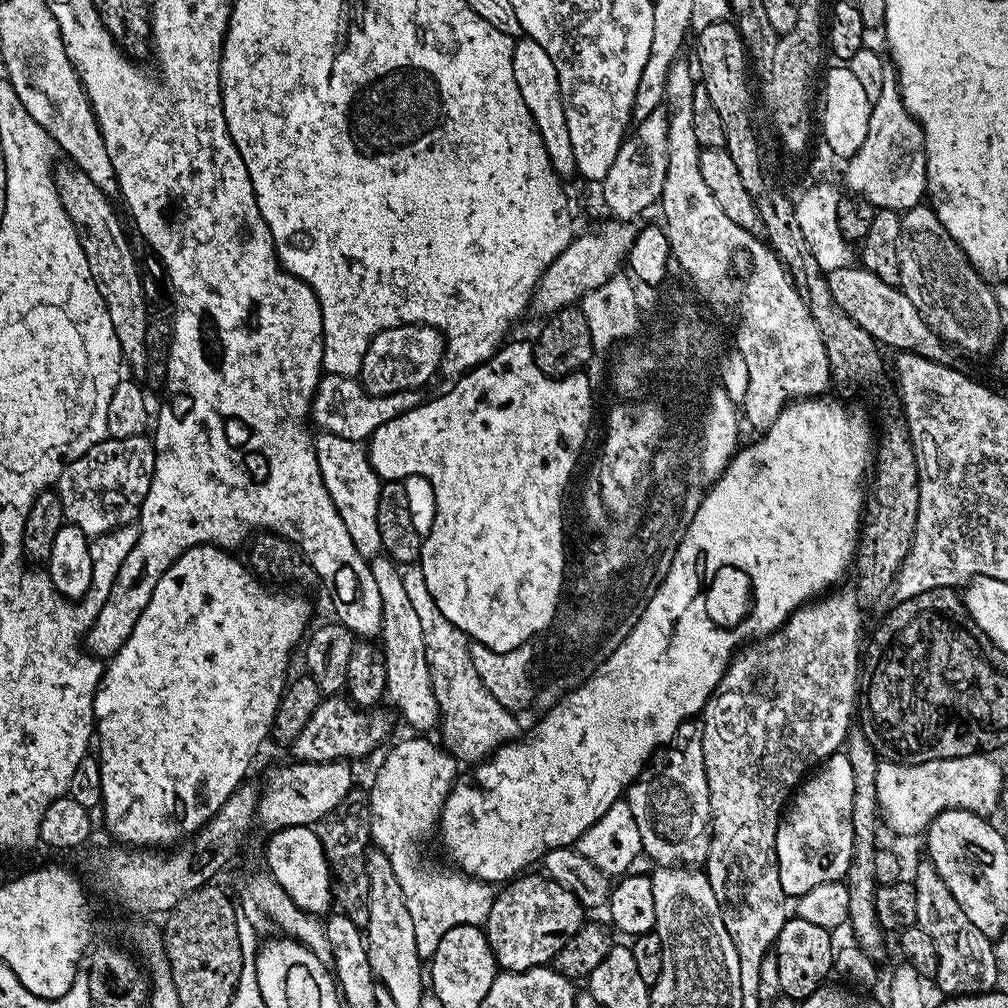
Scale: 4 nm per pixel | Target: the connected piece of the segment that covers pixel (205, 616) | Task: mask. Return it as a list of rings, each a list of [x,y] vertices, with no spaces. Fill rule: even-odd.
[[[200,544],[197,548],[188,548],[180,556],[175,557],[171,561],[172,564],[161,571],[158,578],[158,586],[154,586],[154,590],[148,597],[148,605],[146,610],[142,610],[142,618],[138,618],[138,623],[134,625],[134,630],[130,630],[130,638],[126,638],[126,642],[117,650],[116,655],[111,657],[107,661],[104,669],[104,675],[100,678],[100,687],[96,689],[96,697],[94,698],[94,714],[96,715],[94,721],[94,732],[98,737],[98,744],[100,740],[100,752],[98,751],[98,759],[100,762],[100,804],[102,809],[104,808],[104,824],[108,827],[110,835],[124,846],[135,846],[137,849],[144,850],[156,850],[161,846],[172,846],[177,842],[199,832],[202,825],[207,822],[208,819],[213,816],[218,809],[222,806],[222,802],[226,802],[226,798],[230,798],[230,794],[236,788],[239,788],[241,784],[245,783],[246,777],[244,776],[248,772],[248,767],[252,764],[252,759],[256,756],[256,751],[260,748],[260,743],[265,739],[266,741],[270,736],[270,729],[272,727],[272,719],[274,714],[278,710],[278,702],[280,696],[283,694],[286,681],[289,679],[290,673],[288,673],[288,655],[292,651],[301,647],[302,641],[305,639],[306,633],[309,631],[310,623],[308,619],[312,616],[312,608],[303,600],[300,596],[291,596],[291,591],[288,590],[276,590],[280,592],[271,592],[262,581],[259,580],[257,573],[253,571],[247,563],[244,564],[240,560],[235,560],[231,551],[218,548],[215,544]]]

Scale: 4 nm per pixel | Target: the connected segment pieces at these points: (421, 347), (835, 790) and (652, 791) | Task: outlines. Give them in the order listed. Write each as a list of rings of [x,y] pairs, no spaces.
[[[403,324],[397,328],[384,328],[373,340],[368,343],[366,354],[362,358],[362,366],[358,379],[364,385],[364,391],[372,396],[385,396],[395,392],[411,392],[423,389],[423,384],[435,372],[439,373],[444,359],[444,334],[436,328],[425,324]]]
[[[835,752],[795,789],[790,807],[776,828],[778,878],[782,882],[785,897],[799,898],[806,894],[806,890],[822,886],[822,882],[834,882],[847,877],[854,838],[853,810],[854,770],[850,770],[847,754]]]
[[[689,718],[678,726],[671,744],[661,747],[644,765],[640,776],[628,787],[626,799],[638,822],[638,834],[642,838],[643,855],[658,866],[700,866],[708,858],[712,841],[712,811],[710,810],[710,786],[706,778],[706,762],[702,754],[703,727]]]

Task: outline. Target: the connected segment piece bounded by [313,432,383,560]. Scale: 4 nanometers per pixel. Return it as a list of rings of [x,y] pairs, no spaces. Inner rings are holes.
[[[329,432],[317,433],[313,444],[323,484],[339,512],[339,517],[345,523],[354,546],[363,557],[369,560],[375,558],[383,551],[377,516],[382,480],[368,460],[367,447],[361,441],[339,438]]]

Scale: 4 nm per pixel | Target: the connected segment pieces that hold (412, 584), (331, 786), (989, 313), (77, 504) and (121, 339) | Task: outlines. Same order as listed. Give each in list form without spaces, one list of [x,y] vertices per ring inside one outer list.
[[[409,565],[403,571],[403,578],[422,627],[431,684],[440,712],[440,731],[442,730],[445,738],[450,742],[451,755],[459,763],[477,763],[491,755],[500,745],[513,741],[521,735],[520,726],[514,718],[515,713],[511,709],[502,707],[501,703],[484,687],[479,673],[473,672],[474,661],[470,657],[469,638],[439,609],[440,603],[433,595],[428,585],[428,576],[423,576],[420,566]]]
[[[291,762],[285,768],[276,768],[268,776],[268,781],[262,784],[262,795],[258,809],[258,824],[265,828],[265,833],[277,832],[279,828],[302,826],[303,824],[315,826],[318,818],[330,814],[338,805],[349,799],[348,791],[352,788],[352,767],[348,762],[329,762],[326,764],[306,764]]]
[[[927,203],[916,204],[901,215],[898,266],[899,287],[945,345],[953,344],[968,356],[991,357],[995,353],[1005,331],[1005,317],[993,285],[976,271]]]
[[[147,435],[99,440],[77,460],[63,465],[54,481],[65,521],[77,524],[89,538],[106,536],[140,519],[140,507],[150,490],[156,465],[156,445]]]
[[[57,163],[52,181],[58,190],[58,198],[76,227],[90,274],[102,294],[102,302],[114,322],[114,334],[118,334],[118,346],[125,365],[137,370],[146,366],[146,326],[150,319],[148,300],[144,297],[144,280],[140,277],[140,264],[136,252],[124,233],[124,224],[118,213],[112,209],[112,200],[87,177],[74,163]]]

